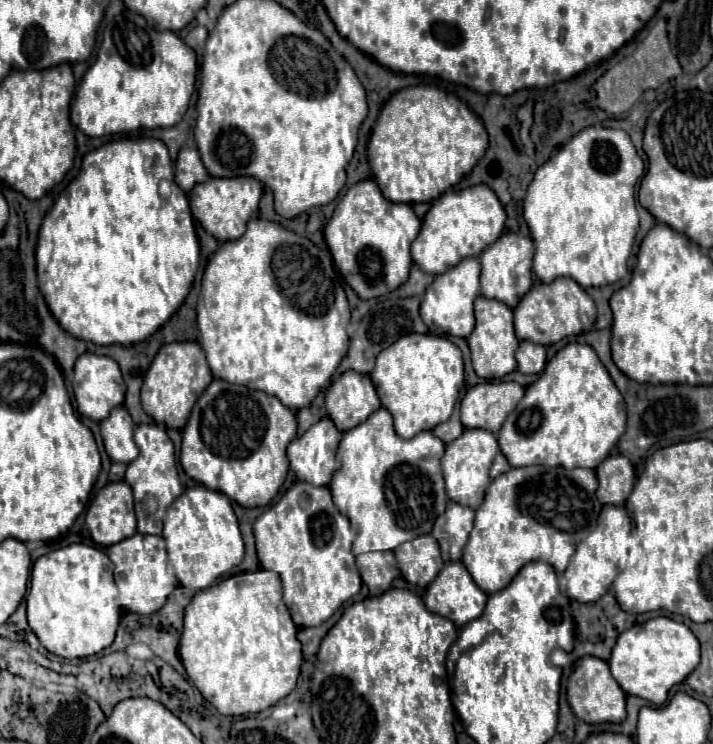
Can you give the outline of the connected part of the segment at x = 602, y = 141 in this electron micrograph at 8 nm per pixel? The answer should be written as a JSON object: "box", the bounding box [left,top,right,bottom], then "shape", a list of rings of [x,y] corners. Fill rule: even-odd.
{"box":[524,127,644,287],"shape":[[[586,127],[582,131],[578,131],[568,143],[564,143],[558,153],[554,157],[550,157],[542,167],[536,169],[534,179],[528,185],[528,193],[524,197],[524,219],[530,227],[532,233],[532,241],[536,247],[534,253],[534,273],[538,275],[540,281],[554,281],[554,277],[574,277],[574,281],[578,281],[582,287],[602,287],[602,285],[610,285],[620,281],[626,271],[628,271],[628,257],[632,253],[632,243],[638,231],[638,211],[636,211],[636,199],[634,199],[634,187],[636,181],[640,179],[640,175],[644,173],[644,163],[636,153],[636,147],[632,145],[630,137],[620,131],[620,129],[610,129],[610,127]]]}

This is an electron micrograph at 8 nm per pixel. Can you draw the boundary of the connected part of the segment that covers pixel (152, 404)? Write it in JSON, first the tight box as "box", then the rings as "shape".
{"box":[142,341,212,429],"shape":[[[196,341],[162,345],[144,377],[142,407],[158,425],[182,429],[186,425],[186,419],[190,415],[194,401],[200,397],[206,385],[210,385],[210,381],[212,381],[212,373],[210,373],[206,355]]]}

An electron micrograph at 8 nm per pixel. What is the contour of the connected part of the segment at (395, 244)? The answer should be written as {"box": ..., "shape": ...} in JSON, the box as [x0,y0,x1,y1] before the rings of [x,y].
{"box":[324,179,420,299],"shape":[[[374,179],[358,181],[338,203],[334,217],[324,227],[332,259],[348,285],[362,299],[386,295],[408,279],[410,243],[420,231],[420,219],[408,203],[390,203]]]}

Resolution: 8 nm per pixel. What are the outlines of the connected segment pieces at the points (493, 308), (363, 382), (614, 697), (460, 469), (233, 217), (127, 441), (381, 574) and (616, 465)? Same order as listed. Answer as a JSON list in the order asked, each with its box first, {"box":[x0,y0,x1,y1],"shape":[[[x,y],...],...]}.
[{"box":[468,297,518,379],"shape":[[[476,297],[474,301],[474,313],[476,313],[476,327],[468,337],[468,345],[472,351],[472,365],[482,379],[500,379],[516,369],[514,351],[518,347],[518,339],[512,325],[512,309],[496,299],[488,297]]]},{"box":[326,371,380,431],"shape":[[[344,371],[326,391],[326,411],[340,431],[366,421],[376,409],[380,409],[380,399],[364,373]]]},{"box":[566,657,626,723],"shape":[[[582,657],[574,663],[572,673],[568,675],[566,697],[574,715],[586,723],[604,723],[604,721],[618,723],[624,721],[626,717],[626,707],[624,707],[626,693],[612,677],[608,663],[598,657]]]},{"box":[442,429,498,509],"shape":[[[464,429],[464,433],[446,445],[446,453],[442,457],[442,471],[446,479],[446,493],[452,501],[466,505],[470,509],[478,509],[482,497],[490,485],[490,465],[498,453],[498,441],[488,429]]]},{"box":[190,177,262,241],"shape":[[[210,177],[190,191],[190,207],[202,227],[218,241],[238,239],[246,231],[248,219],[258,211],[262,191],[262,183],[254,177]]]},{"box":[100,407,138,463],"shape":[[[124,407],[110,411],[110,415],[100,423],[100,435],[112,461],[130,463],[134,457],[138,457],[138,447],[134,441],[134,421]]]},{"box":[356,551,398,595],"shape":[[[370,551],[356,557],[358,571],[362,581],[368,585],[370,595],[382,595],[390,589],[392,579],[398,575],[396,571],[396,557],[392,551]]]},{"box":[596,453,634,505],"shape":[[[610,453],[598,467],[598,491],[596,497],[602,503],[624,505],[634,487],[634,465],[620,453]]]}]

